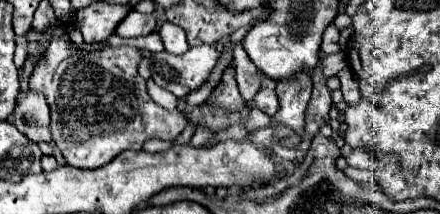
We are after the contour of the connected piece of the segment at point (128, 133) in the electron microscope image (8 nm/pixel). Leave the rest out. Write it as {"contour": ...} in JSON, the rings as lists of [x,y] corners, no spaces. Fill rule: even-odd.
{"contour":[[[68,33],[62,37],[54,37],[42,63],[34,67],[34,73],[30,77],[30,91],[38,91],[46,97],[50,107],[50,133],[52,141],[62,151],[66,163],[76,169],[98,169],[110,163],[118,153],[126,149],[142,149],[144,141],[148,139],[164,139],[174,141],[182,129],[186,127],[186,117],[182,125],[180,113],[170,113],[156,105],[148,91],[146,91],[146,79],[138,75],[138,63],[142,61],[142,51],[136,47],[106,47],[102,53],[92,53],[92,65],[60,65],[64,59],[80,55],[80,51],[70,41]]]}

